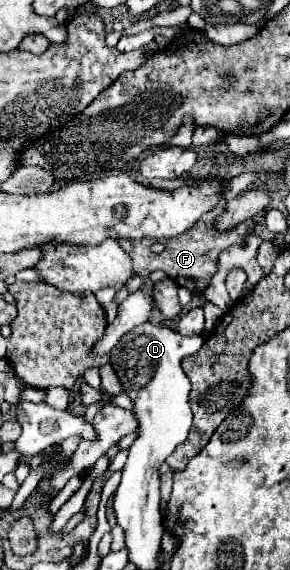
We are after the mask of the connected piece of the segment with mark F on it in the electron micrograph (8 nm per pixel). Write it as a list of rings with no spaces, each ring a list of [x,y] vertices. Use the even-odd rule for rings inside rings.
[[[219,200],[219,204],[213,208],[213,212],[207,212],[207,216],[203,216],[203,220],[197,220],[195,228],[189,228],[187,232],[183,232],[183,236],[175,236],[175,240],[163,240],[165,250],[161,254],[153,254],[147,248],[147,240],[133,240],[131,260],[133,260],[135,272],[139,276],[141,274],[149,276],[153,270],[163,270],[179,286],[185,286],[191,292],[203,292],[209,286],[213,274],[217,272],[219,252],[223,252],[231,244],[243,242],[245,234],[253,230],[253,220],[245,220],[243,224],[237,224],[235,228],[231,228],[231,232],[215,232],[215,216],[223,214],[223,206],[225,206],[225,200]]]

